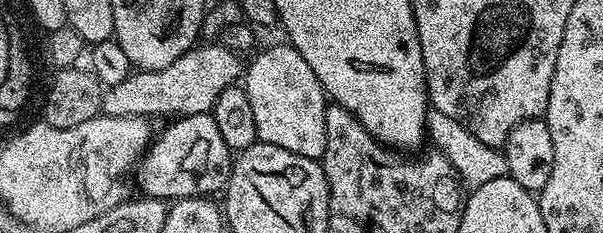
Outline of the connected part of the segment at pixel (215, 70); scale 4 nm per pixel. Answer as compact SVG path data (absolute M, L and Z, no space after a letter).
M198 44L186 50L168 68L153 71L135 71L121 81L120 84L109 87L102 98L101 111L107 117L138 117L156 118L156 116L185 116L187 114L205 114L211 111L220 92L233 85L242 74L241 59L221 44Z

